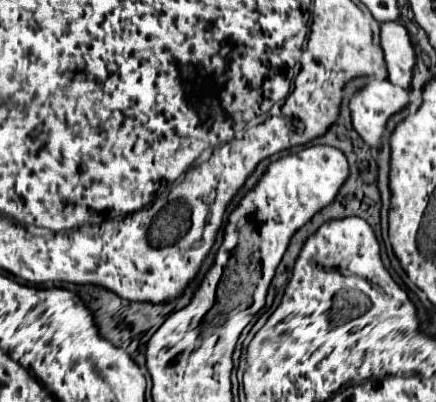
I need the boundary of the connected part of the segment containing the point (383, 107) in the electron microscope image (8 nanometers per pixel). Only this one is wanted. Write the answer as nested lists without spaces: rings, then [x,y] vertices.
[[[368,81],[368,85],[350,99],[352,123],[358,135],[372,147],[382,149],[382,135],[388,119],[410,105],[408,91],[384,81]]]

